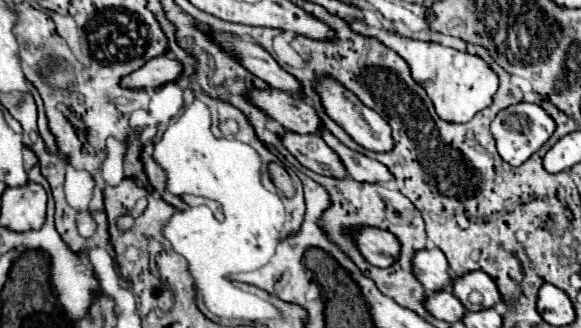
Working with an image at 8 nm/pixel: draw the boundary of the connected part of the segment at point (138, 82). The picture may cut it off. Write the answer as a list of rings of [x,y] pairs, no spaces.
[[[156,56],[152,60],[148,60],[140,70],[128,74],[122,78],[122,86],[128,88],[160,88],[168,82],[176,82],[182,74],[182,64],[174,58],[174,56]]]

